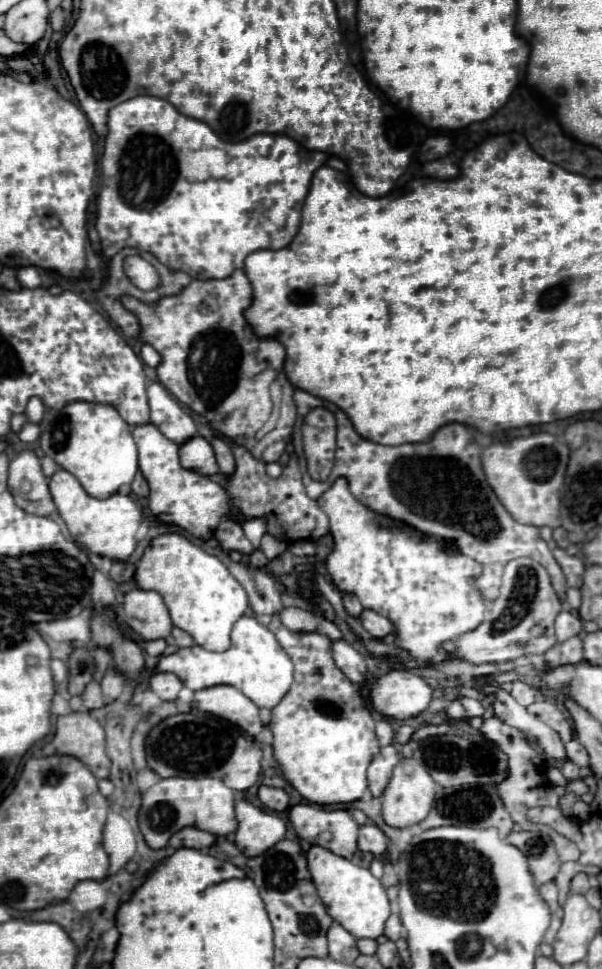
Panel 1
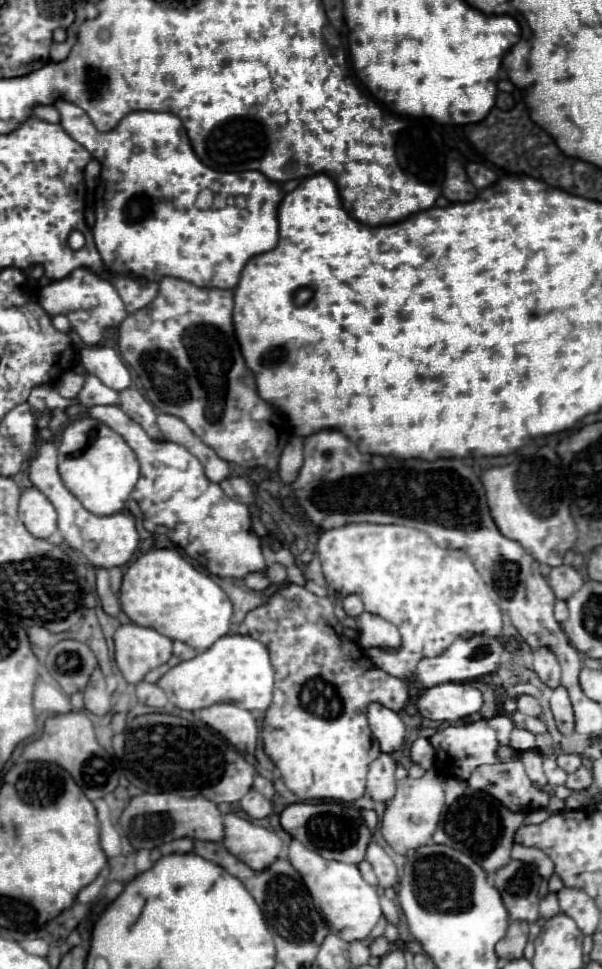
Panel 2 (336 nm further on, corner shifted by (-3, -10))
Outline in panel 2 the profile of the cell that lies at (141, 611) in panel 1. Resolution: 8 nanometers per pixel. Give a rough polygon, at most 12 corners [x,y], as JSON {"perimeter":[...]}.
{"perimeter":[[124,624],[116,664],[130,684],[172,656],[172,640]]}

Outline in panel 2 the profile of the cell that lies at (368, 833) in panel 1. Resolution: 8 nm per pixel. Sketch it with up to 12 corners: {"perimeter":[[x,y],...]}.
{"perimeter":[[370,842],[366,860],[382,888],[396,886],[396,866],[376,842]]}

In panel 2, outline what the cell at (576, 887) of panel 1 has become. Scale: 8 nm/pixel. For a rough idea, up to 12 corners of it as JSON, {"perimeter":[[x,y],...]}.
{"perimeter":[[556,894],[540,902],[540,916],[552,918],[560,912]]}

